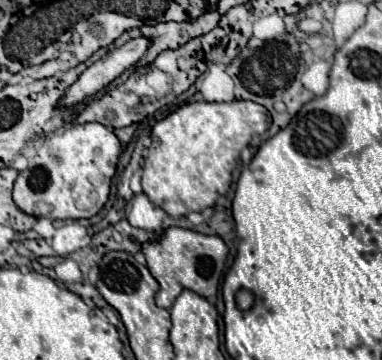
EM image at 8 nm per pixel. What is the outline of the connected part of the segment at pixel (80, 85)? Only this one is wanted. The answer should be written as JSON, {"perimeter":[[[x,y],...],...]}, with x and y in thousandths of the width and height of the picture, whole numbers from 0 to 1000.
{"perimeter":[[[346,108],[319,131],[283,142],[272,158],[241,175],[220,203],[209,203],[209,214],[152,275],[152,297],[194,297],[225,269],[267,253],[335,186],[361,175],[382,136],[387,136],[387,108]]]}

